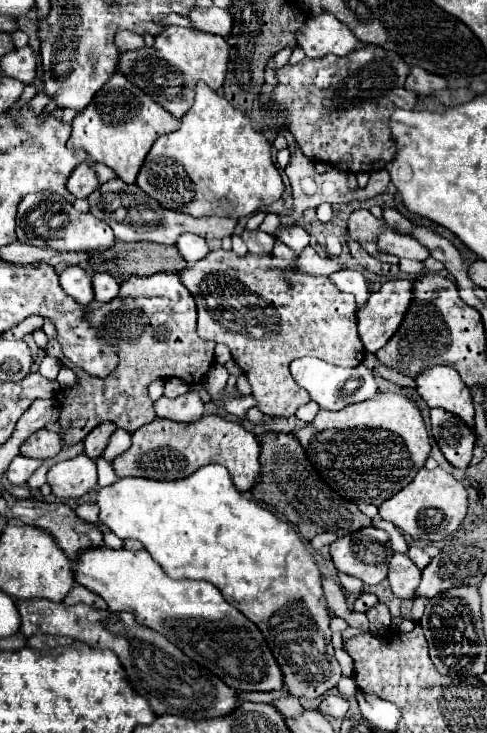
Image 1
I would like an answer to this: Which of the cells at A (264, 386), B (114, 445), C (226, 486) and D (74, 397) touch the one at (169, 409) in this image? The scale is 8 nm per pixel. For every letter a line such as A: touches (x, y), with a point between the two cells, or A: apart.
A: apart
B: apart
C: apart
D: touches (153, 409)

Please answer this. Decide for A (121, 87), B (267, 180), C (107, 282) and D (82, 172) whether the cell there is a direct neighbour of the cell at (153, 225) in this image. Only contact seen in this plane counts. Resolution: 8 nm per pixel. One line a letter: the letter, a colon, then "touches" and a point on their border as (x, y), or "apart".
A: touches (124, 181)
B: touches (178, 211)
C: apart
D: touches (93, 190)

